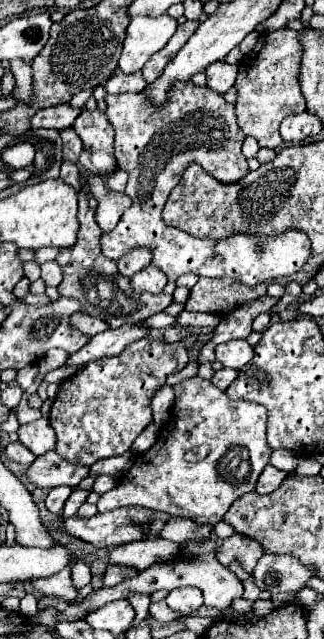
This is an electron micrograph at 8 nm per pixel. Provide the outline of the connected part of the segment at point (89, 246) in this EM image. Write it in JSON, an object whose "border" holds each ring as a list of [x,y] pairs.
{"border":[[[85,192],[79,194],[79,224],[81,228],[79,228],[79,238],[75,246],[59,248],[59,254],[55,258],[63,270],[63,282],[57,288],[61,296],[77,298],[77,302],[81,302],[83,314],[105,320],[109,328],[135,324],[147,316],[163,312],[173,302],[173,296],[167,296],[167,294],[135,294],[129,286],[129,280],[121,284],[121,276],[117,274],[117,264],[101,254],[99,238],[103,232],[95,222],[95,210],[87,206]]]}

